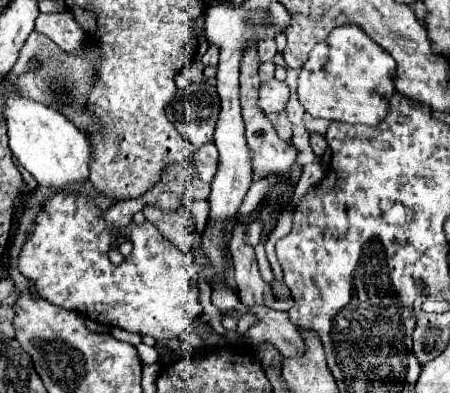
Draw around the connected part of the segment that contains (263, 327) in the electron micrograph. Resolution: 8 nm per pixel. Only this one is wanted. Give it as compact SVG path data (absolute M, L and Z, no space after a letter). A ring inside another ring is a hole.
M260 305L246 307L246 311L258 317L258 323L248 329L250 343L254 345L260 345L262 341L272 343L284 357L294 357L304 353L304 341L300 339L298 329L292 325L286 313Z

